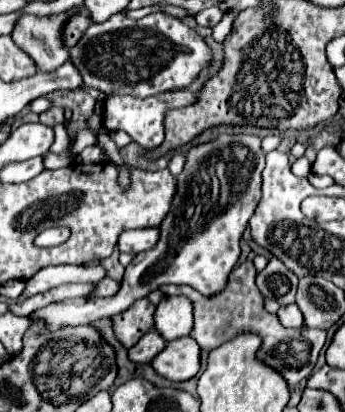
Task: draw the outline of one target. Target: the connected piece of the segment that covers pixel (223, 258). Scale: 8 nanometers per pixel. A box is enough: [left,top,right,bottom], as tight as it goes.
[31,135,265,329]

